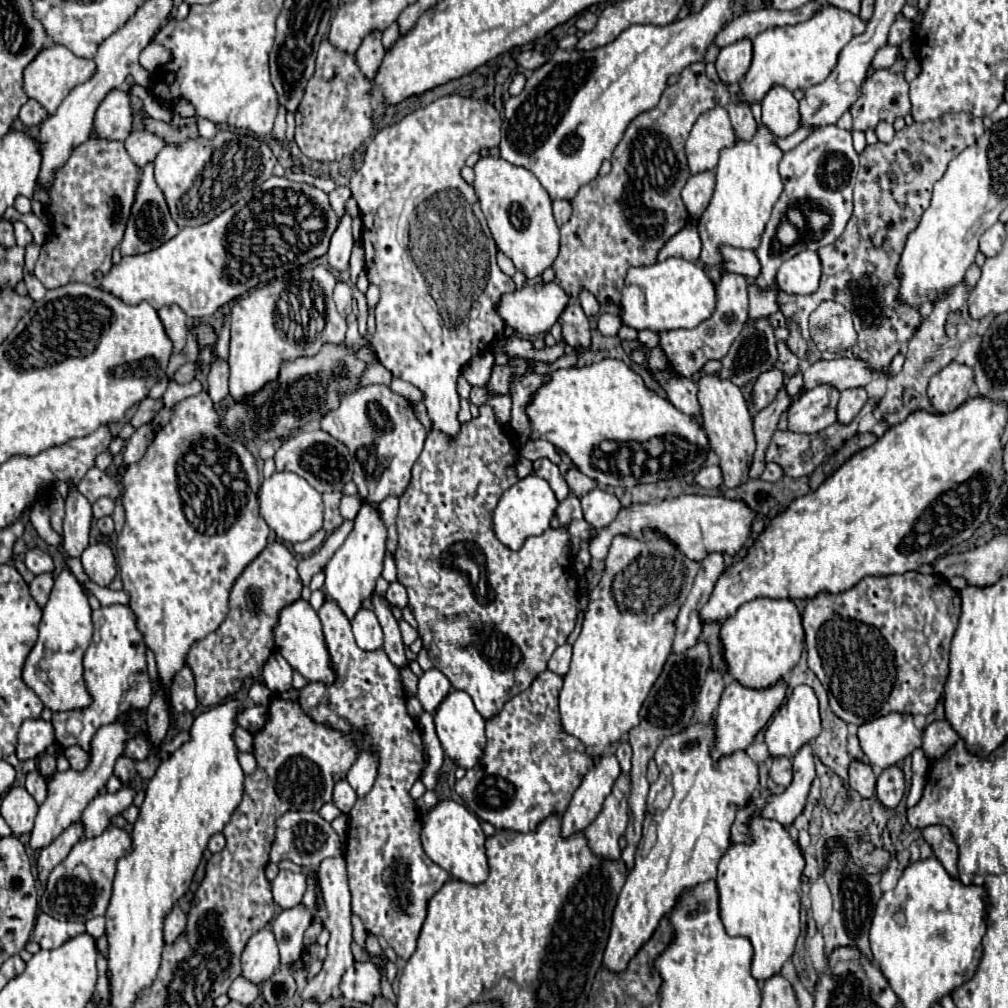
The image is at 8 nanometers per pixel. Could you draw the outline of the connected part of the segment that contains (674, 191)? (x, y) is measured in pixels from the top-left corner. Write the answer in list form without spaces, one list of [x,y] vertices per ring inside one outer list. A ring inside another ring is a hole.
[[[694,63],[682,71],[682,77],[676,85],[670,85],[664,91],[664,97],[658,107],[640,113],[626,129],[624,139],[618,143],[612,155],[612,171],[604,177],[596,177],[588,185],[584,185],[572,203],[570,221],[560,227],[560,253],[552,265],[556,271],[556,283],[566,289],[572,297],[578,297],[580,287],[586,287],[600,303],[620,303],[620,291],[624,285],[626,271],[630,267],[654,265],[656,255],[662,245],[678,233],[688,223],[688,211],[680,199],[680,191],[688,181],[688,165],[684,155],[684,141],[694,125],[694,121],[704,113],[714,109],[716,105],[726,107],[730,101],[728,87],[722,83],[714,83],[706,75],[706,65]]]

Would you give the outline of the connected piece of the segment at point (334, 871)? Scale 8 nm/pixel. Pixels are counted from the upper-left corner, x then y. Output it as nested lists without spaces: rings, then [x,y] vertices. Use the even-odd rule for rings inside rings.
[[[330,857],[330,859],[322,861],[322,865],[318,867],[318,879],[320,879],[320,887],[322,887],[322,895],[324,895],[326,911],[328,911],[328,919],[324,921],[324,929],[330,931],[330,941],[328,941],[328,955],[324,959],[322,971],[312,981],[308,981],[308,985],[302,991],[302,999],[304,1001],[316,1001],[318,1005],[324,1005],[330,997],[334,997],[338,993],[338,985],[340,985],[342,973],[346,971],[346,965],[354,963],[352,951],[350,951],[350,943],[352,943],[350,889],[344,857]]]

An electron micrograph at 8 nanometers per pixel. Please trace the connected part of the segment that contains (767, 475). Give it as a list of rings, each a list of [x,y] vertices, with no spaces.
[[[766,463],[766,467],[764,467],[764,473],[760,475],[760,479],[762,481],[780,481],[784,477],[784,473],[782,473],[782,467],[780,465],[774,465],[774,463]]]

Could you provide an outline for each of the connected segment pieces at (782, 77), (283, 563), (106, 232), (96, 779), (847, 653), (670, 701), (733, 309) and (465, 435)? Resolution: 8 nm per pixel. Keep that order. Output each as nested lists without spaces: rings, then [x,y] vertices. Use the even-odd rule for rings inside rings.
[[[828,5],[804,23],[790,25],[790,27],[774,27],[760,33],[752,41],[754,57],[748,73],[740,83],[738,101],[748,105],[760,103],[762,97],[766,97],[766,93],[774,85],[782,85],[788,91],[796,91],[796,89],[806,91],[808,87],[822,83],[828,77],[828,73],[834,69],[842,47],[854,35],[860,35],[864,31],[866,31],[866,23],[860,17],[848,11],[842,11],[834,5]]]
[[[282,541],[268,543],[234,581],[226,619],[214,633],[196,641],[186,657],[194,673],[196,697],[204,707],[220,705],[226,697],[238,693],[246,679],[262,679],[262,667],[274,653],[274,625],[278,625],[278,613],[298,601],[300,591],[302,579],[298,577],[296,555]]]
[[[90,137],[86,143],[78,145],[68,161],[56,169],[50,187],[46,193],[50,195],[50,213],[52,213],[52,227],[50,239],[42,245],[40,257],[36,261],[36,279],[46,289],[56,289],[68,283],[96,283],[94,273],[110,273],[112,269],[112,249],[120,245],[126,229],[126,221],[130,217],[130,209],[134,205],[138,181],[140,181],[140,167],[134,165],[132,157],[126,153],[122,141],[110,141],[102,137]]]
[[[130,713],[130,717],[126,717],[126,721],[114,721],[110,725],[102,725],[102,729],[98,729],[98,733],[92,739],[90,753],[88,753],[90,759],[88,759],[86,769],[84,771],[68,769],[64,773],[56,773],[48,781],[48,797],[38,809],[36,825],[34,825],[32,835],[30,835],[30,847],[34,847],[38,851],[38,849],[50,845],[70,823],[76,823],[80,819],[86,805],[98,795],[98,791],[110,779],[116,759],[126,749],[126,741],[130,741],[130,737],[138,737],[138,733],[142,733],[142,727],[144,727],[142,713]]]
[[[908,571],[904,575],[864,577],[846,593],[820,593],[808,601],[802,615],[808,667],[816,673],[820,683],[828,683],[830,707],[846,723],[862,725],[892,711],[928,715],[934,711],[948,679],[950,641],[956,633],[958,617],[960,595],[940,575],[920,575],[916,571]]]
[[[696,643],[692,649],[688,649],[684,655],[670,655],[656,685],[652,687],[648,699],[642,705],[640,711],[640,725],[634,727],[628,733],[628,741],[634,749],[634,757],[632,757],[632,769],[628,773],[630,779],[630,797],[628,797],[628,805],[630,805],[630,821],[626,827],[626,849],[622,851],[622,861],[626,865],[626,873],[630,873],[630,865],[634,865],[634,853],[638,849],[638,843],[642,839],[642,821],[644,821],[644,811],[646,811],[646,795],[648,795],[648,787],[650,783],[646,781],[646,765],[648,761],[654,757],[654,751],[658,749],[658,745],[662,743],[664,737],[676,735],[682,729],[686,729],[690,725],[692,713],[694,713],[694,705],[696,705],[696,697],[700,693],[702,681],[708,673],[708,665],[710,665],[710,655],[708,655],[708,645],[706,643]]]
[[[736,273],[724,275],[716,285],[716,309],[710,319],[702,321],[694,329],[676,329],[676,331],[664,331],[660,333],[660,349],[666,353],[670,365],[682,375],[692,377],[696,371],[704,367],[706,361],[722,359],[734,337],[740,335],[746,319],[748,319],[748,291],[746,291],[748,279]]]
[[[480,405],[478,409],[480,417],[464,423],[456,439],[448,439],[440,431],[428,433],[424,451],[414,463],[412,481],[400,497],[400,513],[396,519],[398,547],[394,559],[398,581],[408,591],[408,607],[418,623],[418,637],[432,665],[448,677],[454,689],[466,691],[478,713],[488,721],[504,709],[510,697],[526,691],[534,677],[546,671],[548,659],[556,647],[564,645],[574,631],[578,617],[578,575],[566,543],[570,537],[574,551],[578,551],[580,539],[594,537],[594,527],[582,519],[572,521],[568,529],[546,529],[540,537],[528,537],[516,553],[496,539],[492,531],[492,511],[502,493],[518,481],[514,469],[518,449],[514,447],[514,439],[494,421],[492,409],[488,405]]]

